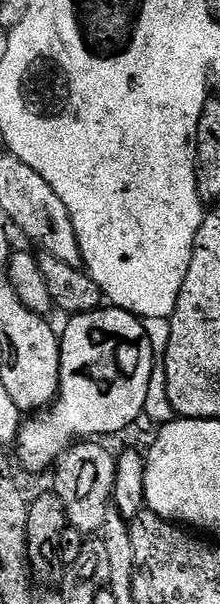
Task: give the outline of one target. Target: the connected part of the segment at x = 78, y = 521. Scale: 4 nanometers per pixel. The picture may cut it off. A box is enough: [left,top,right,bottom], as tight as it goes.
[52,441,118,537]

